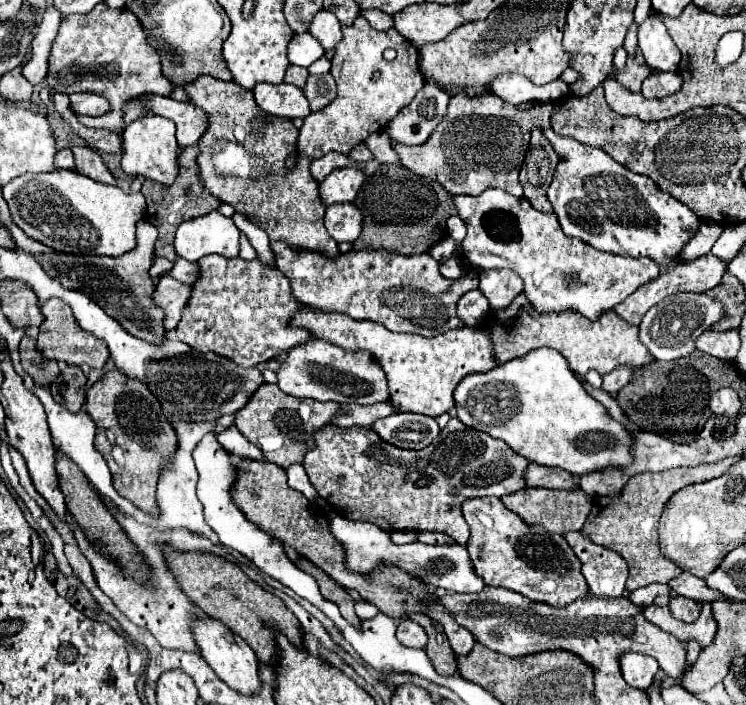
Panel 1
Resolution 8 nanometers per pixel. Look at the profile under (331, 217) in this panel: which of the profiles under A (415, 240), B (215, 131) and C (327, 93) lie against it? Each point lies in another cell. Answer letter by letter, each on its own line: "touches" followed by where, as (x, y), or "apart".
A: touches (361, 221)
B: touches (326, 228)
C: apart

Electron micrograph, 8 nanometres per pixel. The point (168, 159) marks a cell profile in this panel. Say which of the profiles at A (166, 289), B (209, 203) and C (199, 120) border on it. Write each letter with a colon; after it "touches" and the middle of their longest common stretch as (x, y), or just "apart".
A: apart
B: touches (175, 177)
C: touches (172, 121)

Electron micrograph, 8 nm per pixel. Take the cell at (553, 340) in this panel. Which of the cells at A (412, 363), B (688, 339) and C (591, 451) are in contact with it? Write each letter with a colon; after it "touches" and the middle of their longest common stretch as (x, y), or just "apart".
A: touches (492, 347)
B: touches (644, 344)
C: touches (543, 347)

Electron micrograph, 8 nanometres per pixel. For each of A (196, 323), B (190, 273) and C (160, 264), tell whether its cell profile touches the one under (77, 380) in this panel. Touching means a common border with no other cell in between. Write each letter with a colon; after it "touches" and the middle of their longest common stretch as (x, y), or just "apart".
A: apart
B: apart
C: apart

